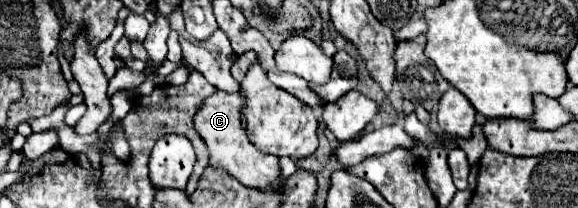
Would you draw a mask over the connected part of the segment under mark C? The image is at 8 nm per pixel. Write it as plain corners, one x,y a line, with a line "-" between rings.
220,91
204,99
200,111
194,115
194,127
210,151
210,167
224,169
246,187
254,187
254,189
282,187
282,171
280,171
278,159
272,155
260,153
246,137
246,131
240,123
242,105
244,105
244,97
240,93
230,95
230,93

